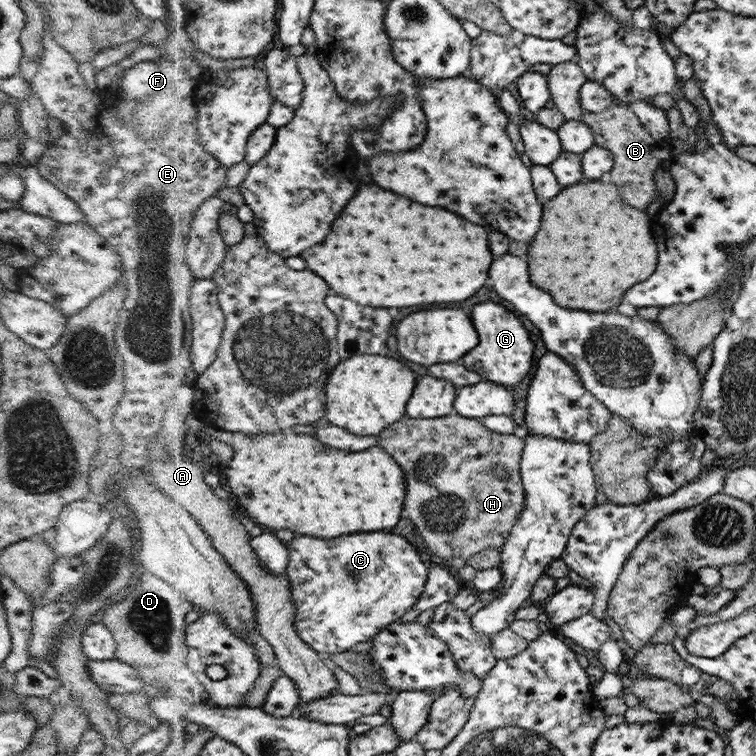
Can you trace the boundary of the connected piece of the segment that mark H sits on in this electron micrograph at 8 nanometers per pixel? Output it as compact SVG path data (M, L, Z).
M453 413L438 418L407 415L398 424L384 430L380 444L404 467L409 482L406 510L435 557L446 563L454 557L468 559L482 550L504 548L516 516L524 506L525 490L518 478L518 462L526 442L512 434L488 430L479 419Z

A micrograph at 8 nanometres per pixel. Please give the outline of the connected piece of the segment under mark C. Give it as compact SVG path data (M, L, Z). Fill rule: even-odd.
M348 534L328 542L314 536L295 536L287 544L291 550L291 564L286 573L297 604L296 626L300 636L320 652L343 653L360 642L372 641L380 631L414 610L426 590L426 564L420 560L418 548L400 534Z

